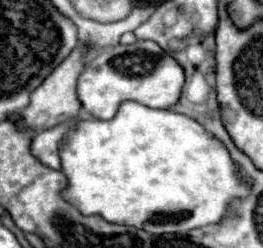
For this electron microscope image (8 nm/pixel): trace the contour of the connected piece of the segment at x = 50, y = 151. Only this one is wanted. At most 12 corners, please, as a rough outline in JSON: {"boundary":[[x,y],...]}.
{"boundary":[[73,122],[39,132],[33,158],[59,170],[59,144]]}

